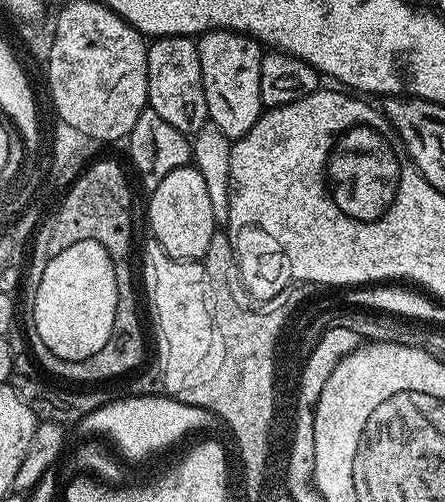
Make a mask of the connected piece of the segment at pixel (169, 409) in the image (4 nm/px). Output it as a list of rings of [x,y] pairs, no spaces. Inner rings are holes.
[[[157,393],[118,398],[115,402],[106,402],[103,406],[96,407],[95,410],[87,409],[76,423],[76,429],[83,434],[83,439],[105,440],[127,463],[142,464],[146,462],[145,458],[176,445],[185,434],[202,430],[212,421],[210,411],[192,404],[182,404],[174,396]]]

